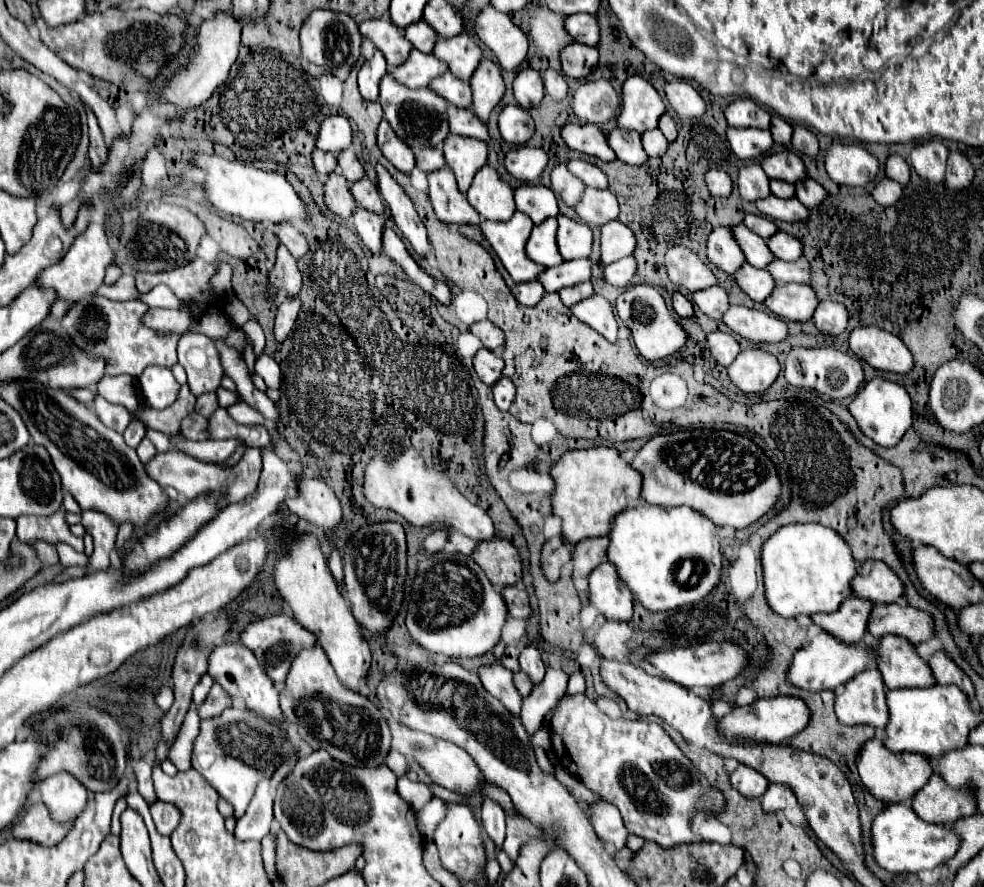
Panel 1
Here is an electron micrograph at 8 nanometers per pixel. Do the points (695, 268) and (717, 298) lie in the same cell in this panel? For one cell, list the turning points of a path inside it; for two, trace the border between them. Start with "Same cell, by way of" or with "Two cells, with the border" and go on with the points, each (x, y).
Two cells, with the border (692, 294), (695, 293), (695, 291), (700, 291), (701, 289), (708, 289), (709, 287), (714, 287), (716, 284), (718, 284)

